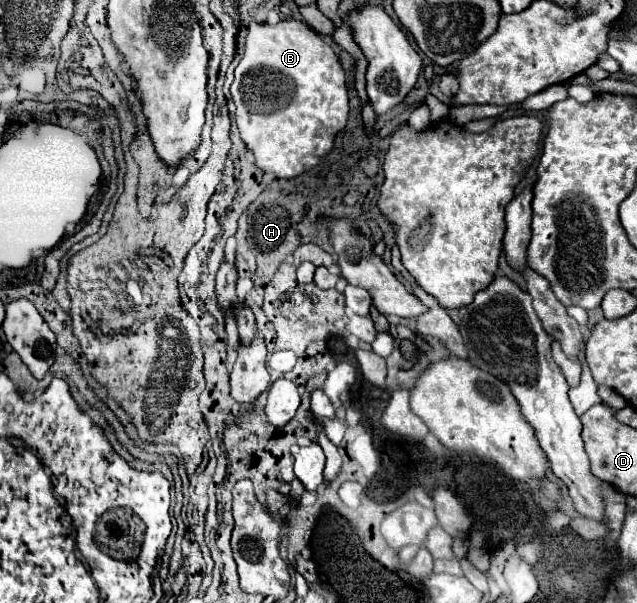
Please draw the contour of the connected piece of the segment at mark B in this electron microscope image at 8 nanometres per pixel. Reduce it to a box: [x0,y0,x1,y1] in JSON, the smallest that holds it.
[230,19,348,179]

